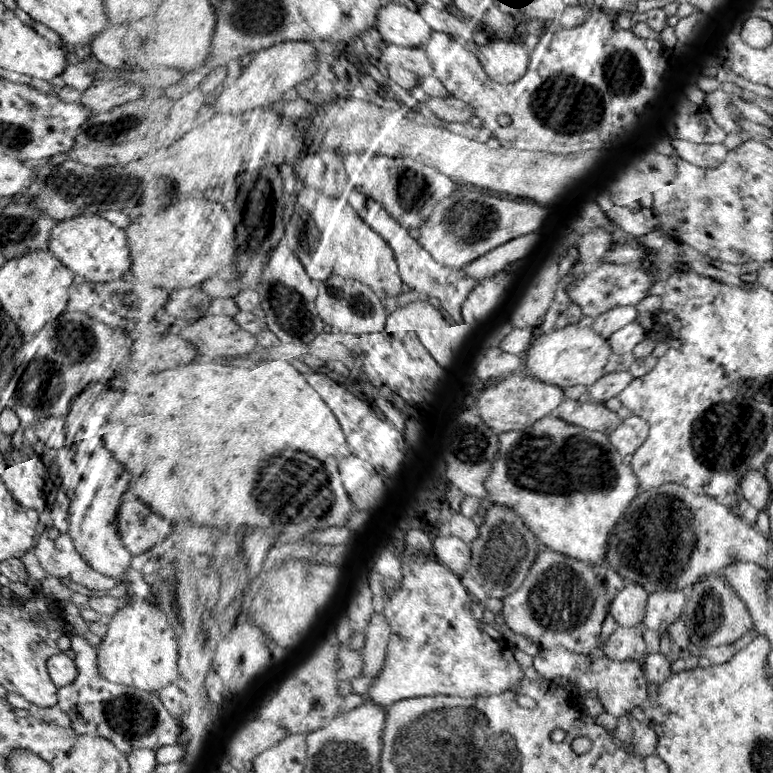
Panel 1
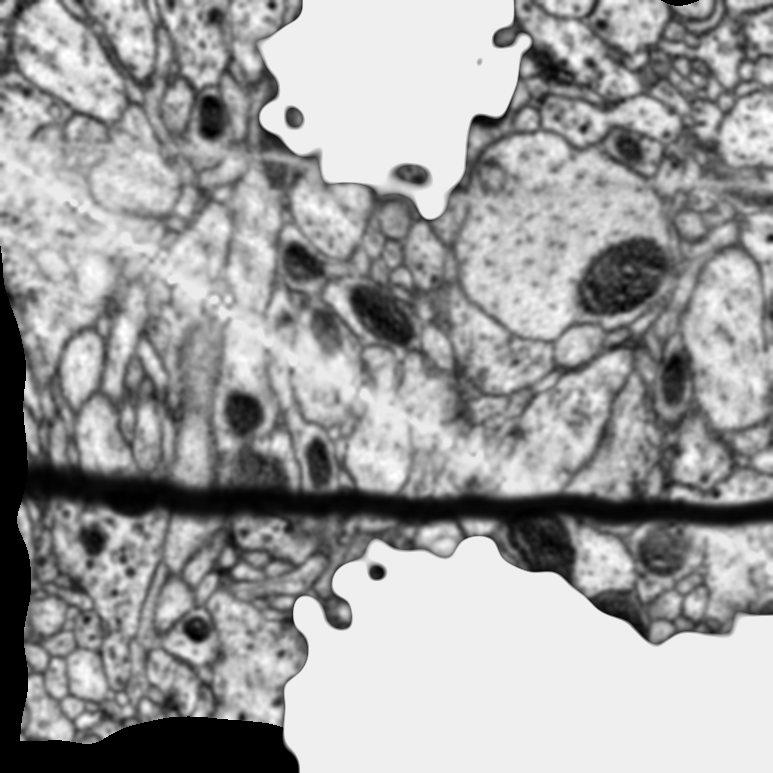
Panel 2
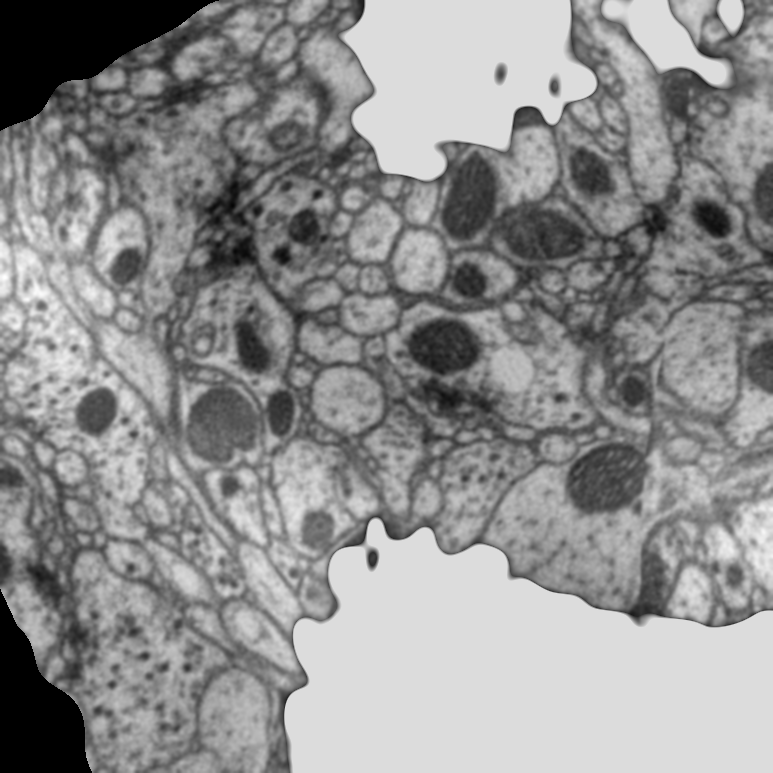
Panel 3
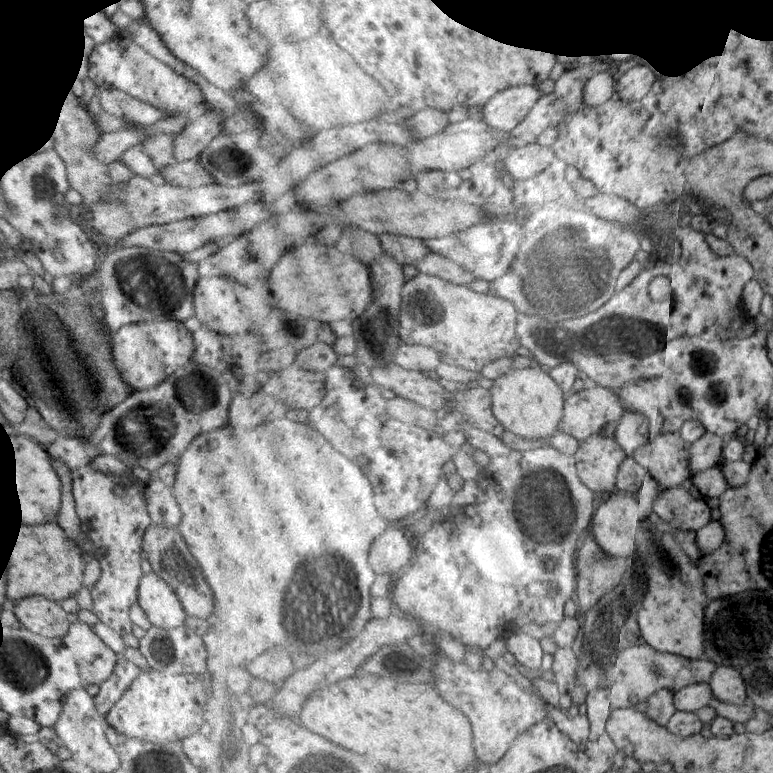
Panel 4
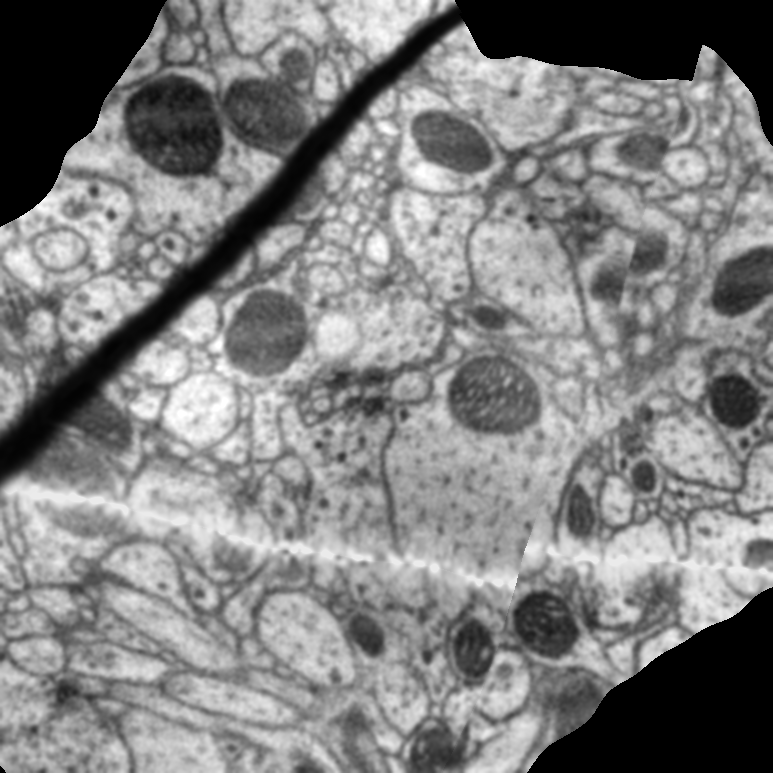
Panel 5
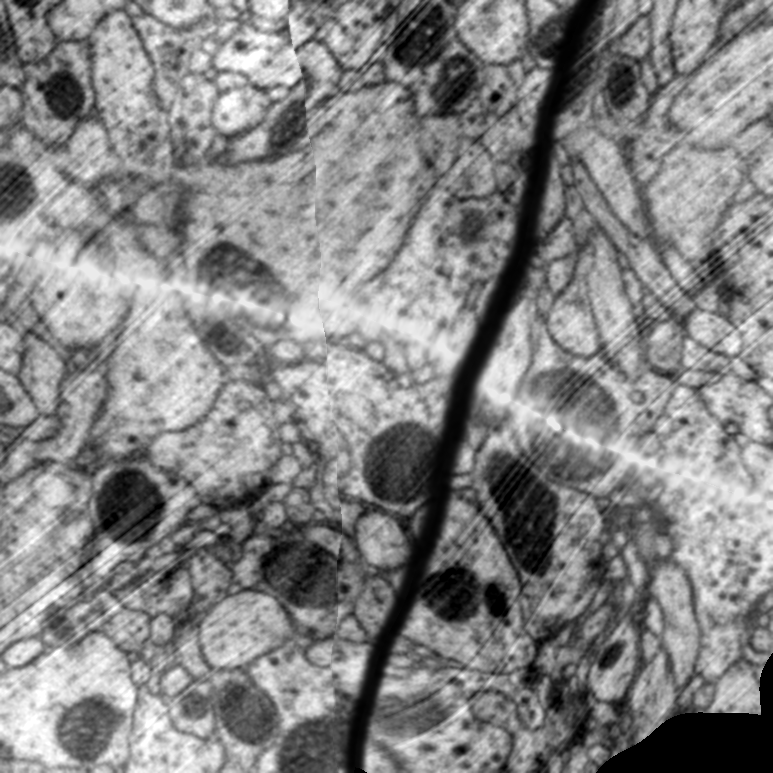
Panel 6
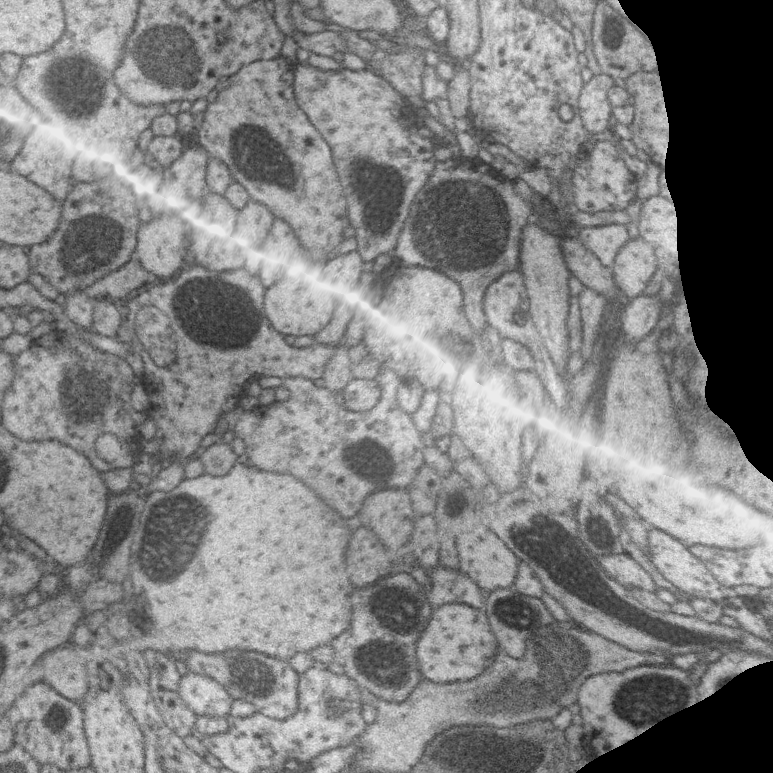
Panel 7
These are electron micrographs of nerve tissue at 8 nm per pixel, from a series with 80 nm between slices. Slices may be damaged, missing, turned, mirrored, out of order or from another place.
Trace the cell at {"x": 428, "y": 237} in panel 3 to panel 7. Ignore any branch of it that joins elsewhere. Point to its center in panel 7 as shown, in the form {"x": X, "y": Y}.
{"x": 160, "y": 244}

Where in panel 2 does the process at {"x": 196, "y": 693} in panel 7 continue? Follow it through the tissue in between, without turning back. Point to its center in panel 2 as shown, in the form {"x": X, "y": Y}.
{"x": 583, "y": 122}

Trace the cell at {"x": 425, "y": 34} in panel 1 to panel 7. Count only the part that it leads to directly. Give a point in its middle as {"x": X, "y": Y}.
{"x": 634, "y": 261}

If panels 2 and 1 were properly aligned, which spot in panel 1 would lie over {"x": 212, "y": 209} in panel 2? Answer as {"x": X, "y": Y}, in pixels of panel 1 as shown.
{"x": 216, "y": 103}

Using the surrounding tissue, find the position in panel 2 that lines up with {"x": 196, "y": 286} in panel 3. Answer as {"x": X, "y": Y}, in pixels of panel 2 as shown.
{"x": 267, "y": 578}

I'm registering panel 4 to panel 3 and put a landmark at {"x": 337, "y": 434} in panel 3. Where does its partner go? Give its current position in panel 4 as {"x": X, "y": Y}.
{"x": 496, "y": 372}

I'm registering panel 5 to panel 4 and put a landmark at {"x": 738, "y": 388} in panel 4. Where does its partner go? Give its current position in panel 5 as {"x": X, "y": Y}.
{"x": 110, "y": 309}

